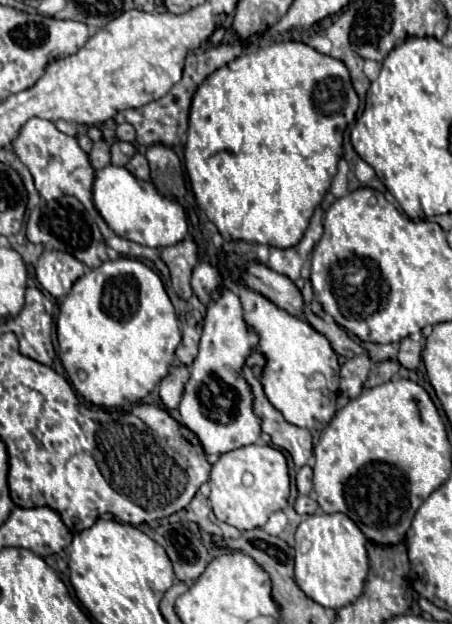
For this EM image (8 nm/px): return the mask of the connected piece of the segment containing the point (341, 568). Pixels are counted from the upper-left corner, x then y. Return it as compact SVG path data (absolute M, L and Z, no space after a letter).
M312 514L306 516L296 530L296 584L308 598L324 608L342 608L358 600L368 574L366 536L344 514Z

